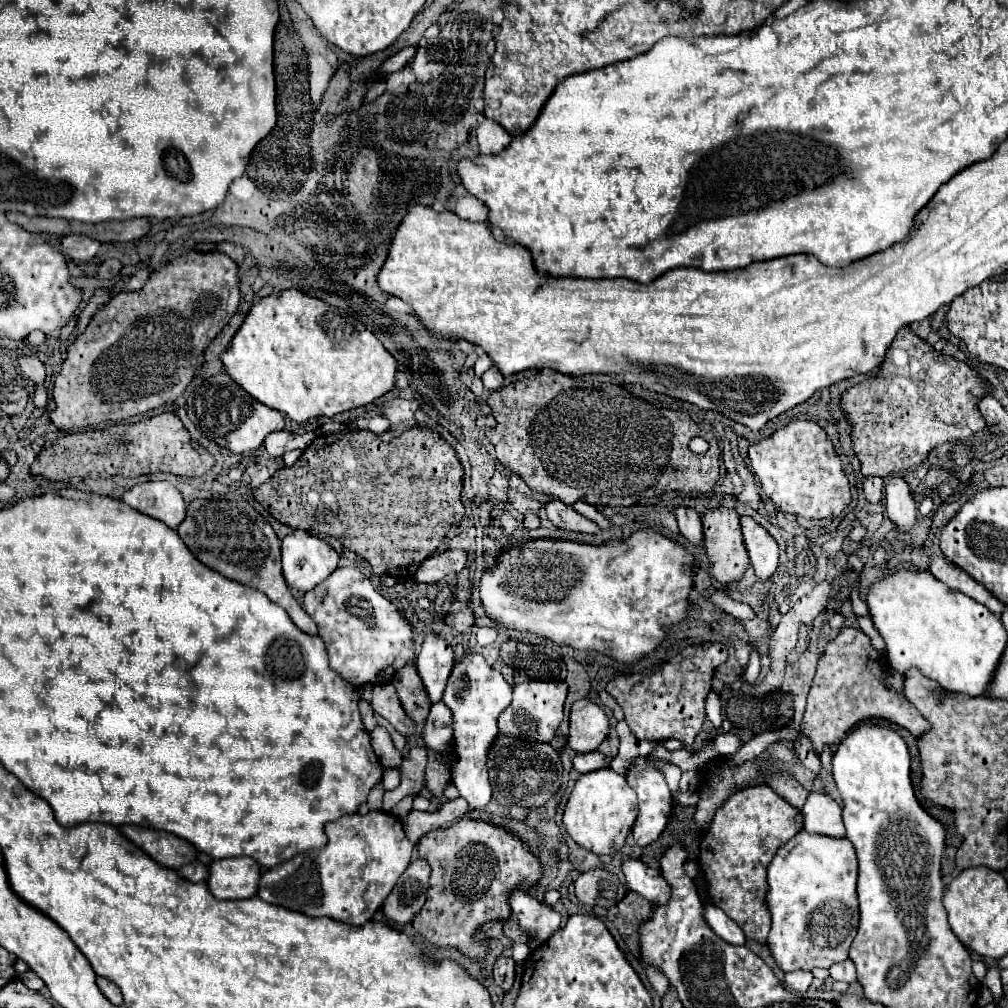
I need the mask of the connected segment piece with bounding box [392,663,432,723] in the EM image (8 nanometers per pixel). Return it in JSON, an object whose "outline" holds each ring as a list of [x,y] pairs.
{"outline":[[[406,663],[402,669],[398,669],[392,677],[392,683],[394,683],[398,697],[402,701],[402,707],[406,707],[406,713],[410,715],[410,719],[414,723],[424,723],[430,713],[432,701],[418,675],[416,663],[412,663],[412,665]]]}

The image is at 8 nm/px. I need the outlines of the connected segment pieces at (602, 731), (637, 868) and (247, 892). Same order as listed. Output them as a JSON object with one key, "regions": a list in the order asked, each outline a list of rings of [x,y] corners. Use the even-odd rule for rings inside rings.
{"regions":[[[[580,699],[572,705],[570,711],[570,735],[568,745],[582,753],[594,751],[608,735],[608,717],[590,699]]],[[[630,861],[622,869],[630,889],[652,905],[666,905],[670,901],[670,887],[658,869],[642,865],[642,861]]],[[[228,857],[208,865],[206,885],[216,899],[250,899],[258,891],[260,865],[250,857]]]]}

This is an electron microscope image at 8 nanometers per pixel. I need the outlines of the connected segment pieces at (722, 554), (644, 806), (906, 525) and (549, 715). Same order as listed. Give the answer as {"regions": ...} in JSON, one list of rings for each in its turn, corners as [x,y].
{"regions":[[[[710,509],[702,517],[704,523],[704,549],[710,559],[710,573],[718,583],[734,583],[740,581],[748,563],[748,553],[742,541],[740,531],[740,517],[734,513],[734,509]]],[[[636,759],[626,773],[628,785],[638,793],[638,817],[632,829],[634,841],[640,847],[650,845],[666,827],[672,813],[672,793],[664,781],[664,775],[648,763],[648,759]]],[[[898,475],[886,481],[886,515],[902,533],[908,533],[916,525],[916,501],[908,483]]],[[[528,681],[528,683],[516,685],[512,703],[498,719],[500,731],[514,733],[514,737],[526,737],[530,741],[536,741],[530,737],[536,733],[530,733],[530,731],[538,729],[538,741],[550,743],[554,739],[554,733],[556,733],[560,721],[562,721],[562,709],[564,709],[566,693],[568,693],[568,687],[564,681]]]]}

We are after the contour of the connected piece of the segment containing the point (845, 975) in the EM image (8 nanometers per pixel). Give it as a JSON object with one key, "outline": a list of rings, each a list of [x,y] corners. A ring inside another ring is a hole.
{"outline":[[[850,959],[842,961],[842,963],[836,963],[830,967],[830,977],[834,981],[846,981],[846,983],[854,983],[856,981],[856,969],[854,969],[854,963]]]}

